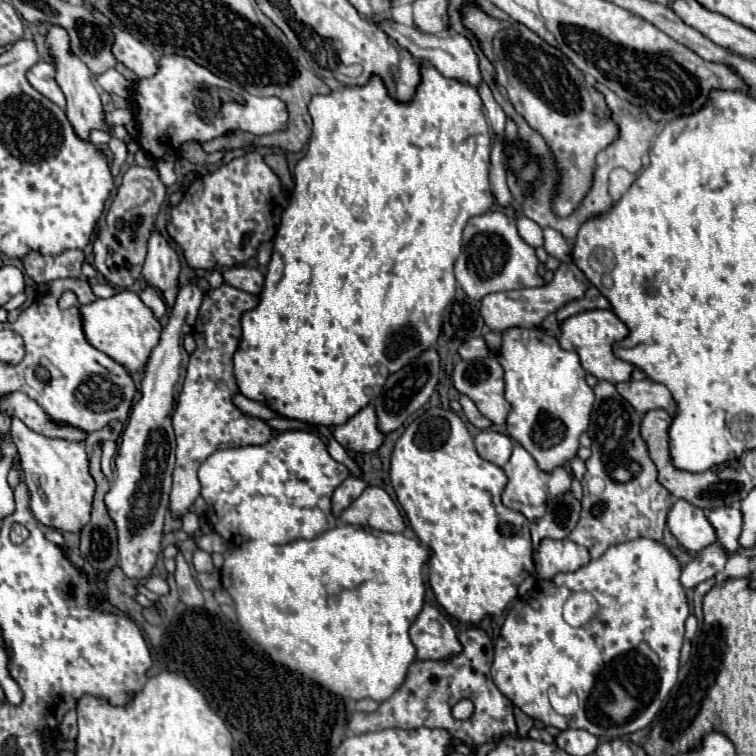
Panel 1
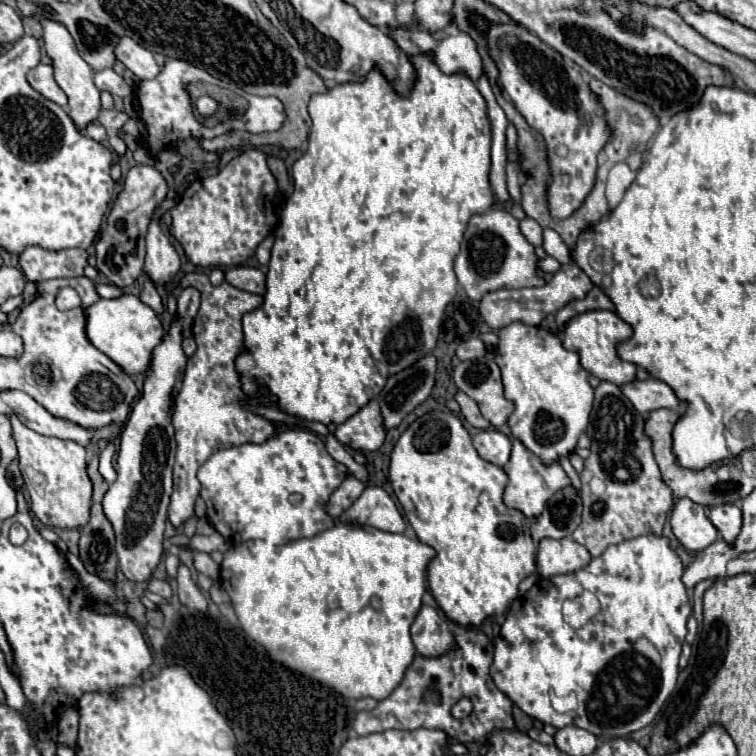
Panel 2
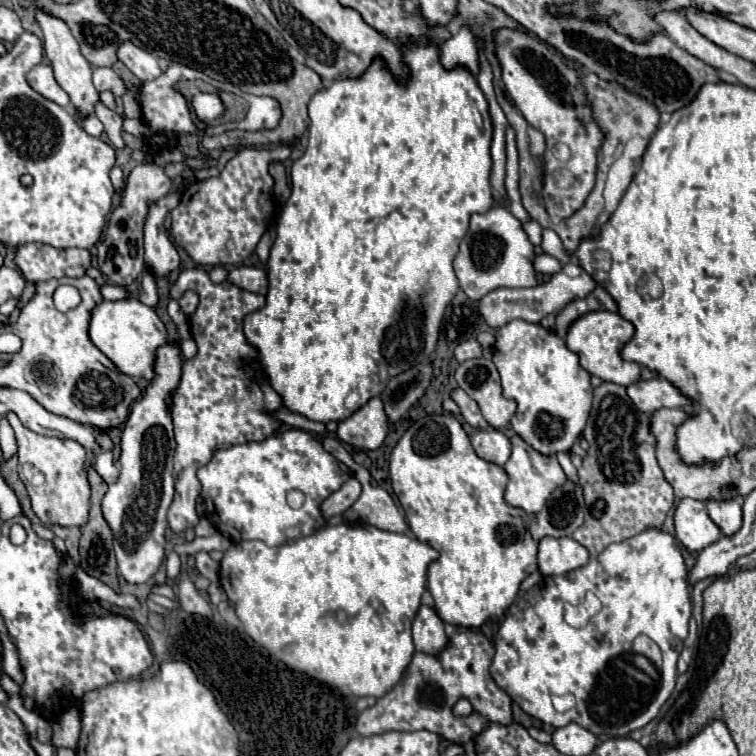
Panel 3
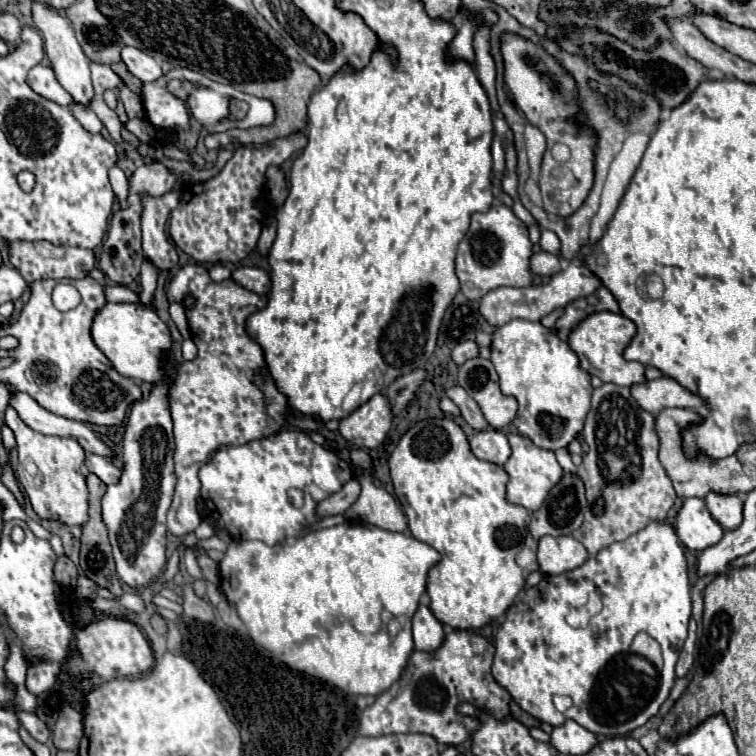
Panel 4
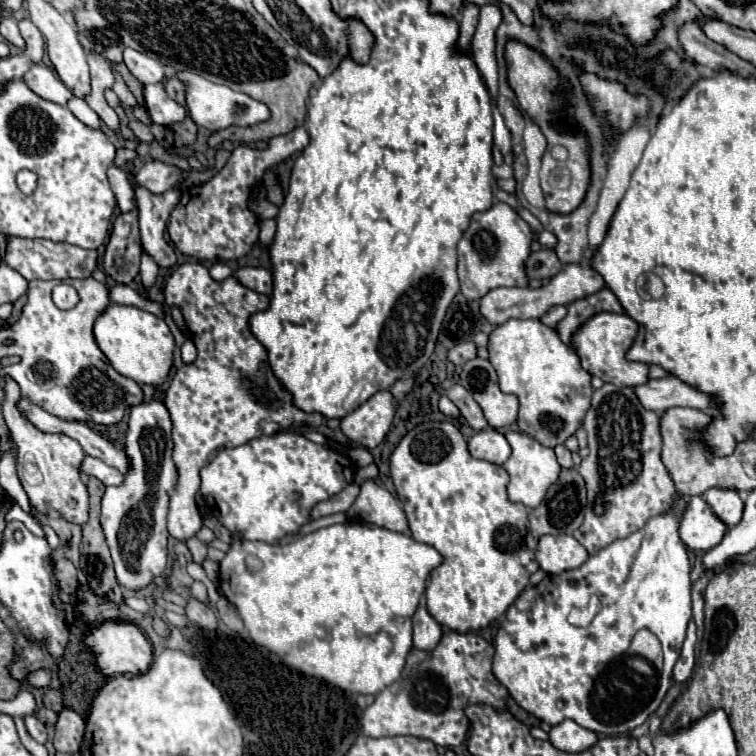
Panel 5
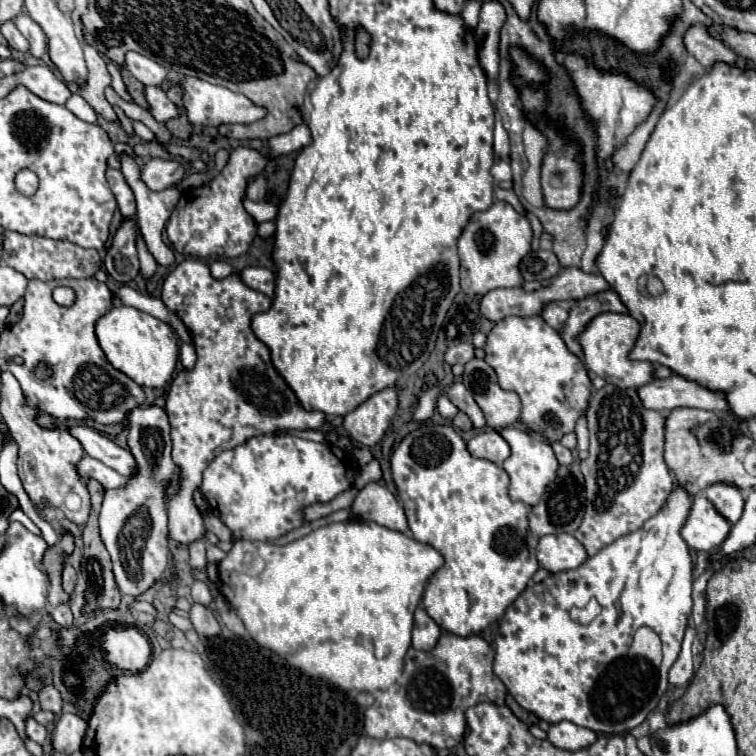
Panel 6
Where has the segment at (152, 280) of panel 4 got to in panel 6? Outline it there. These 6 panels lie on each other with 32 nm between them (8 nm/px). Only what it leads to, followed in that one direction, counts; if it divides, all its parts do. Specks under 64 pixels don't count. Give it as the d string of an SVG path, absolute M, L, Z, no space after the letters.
M136 230L136 234L138 234L138 238L136 238L136 248L138 248L138 258L140 258L140 270L142 270L144 278L150 278L150 276L154 274L154 270L156 270L156 260L154 260L154 256L148 252L140 230Z

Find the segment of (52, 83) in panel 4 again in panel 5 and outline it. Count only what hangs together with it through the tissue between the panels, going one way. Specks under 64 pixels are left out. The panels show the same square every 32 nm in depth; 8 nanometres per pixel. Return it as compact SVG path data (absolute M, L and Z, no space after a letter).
M34 64L24 74L22 80L34 94L38 94L44 100L50 100L56 104L66 104L72 98L72 92L60 82L60 78L54 74L54 70L44 64Z

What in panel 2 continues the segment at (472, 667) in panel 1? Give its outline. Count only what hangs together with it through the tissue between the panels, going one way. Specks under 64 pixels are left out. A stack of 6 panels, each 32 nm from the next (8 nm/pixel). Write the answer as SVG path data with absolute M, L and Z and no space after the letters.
M464 628L456 632L454 642L456 648L438 658L424 658L416 654L404 674L404 680L394 688L394 692L388 698L380 700L374 710L358 712L352 722L352 730L358 736L368 736L390 728L428 728L442 730L448 738L462 742L462 720L456 720L450 712L460 698L470 698L470 702L474 704L472 714L464 718L464 744L482 742L488 736L488 730L512 728L512 700L504 692L500 692L490 678L490 664L494 656L492 642L478 628Z

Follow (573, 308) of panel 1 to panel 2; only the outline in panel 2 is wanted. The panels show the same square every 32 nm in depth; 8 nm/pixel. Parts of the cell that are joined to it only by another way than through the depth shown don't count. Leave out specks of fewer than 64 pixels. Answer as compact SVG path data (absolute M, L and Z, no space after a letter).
M594 286L586 298L582 300L576 300L576 302L570 302L568 306L564 306L562 310L556 312L556 324L558 324L558 334L562 336L564 334L564 326L568 324L568 320L572 320L574 316L582 314L582 312L590 312L590 310L612 310L614 312L614 304L612 300L604 294L602 288Z

